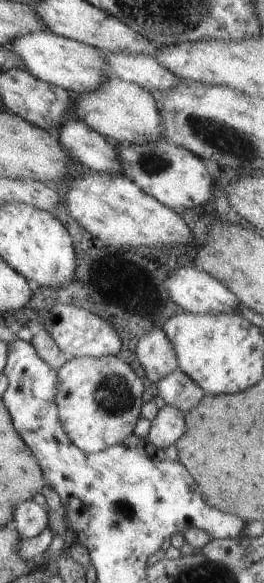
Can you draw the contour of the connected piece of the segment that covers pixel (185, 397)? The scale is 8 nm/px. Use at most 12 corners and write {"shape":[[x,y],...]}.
{"shape":[[180,369],[155,384],[166,406],[185,414],[204,390]]}

